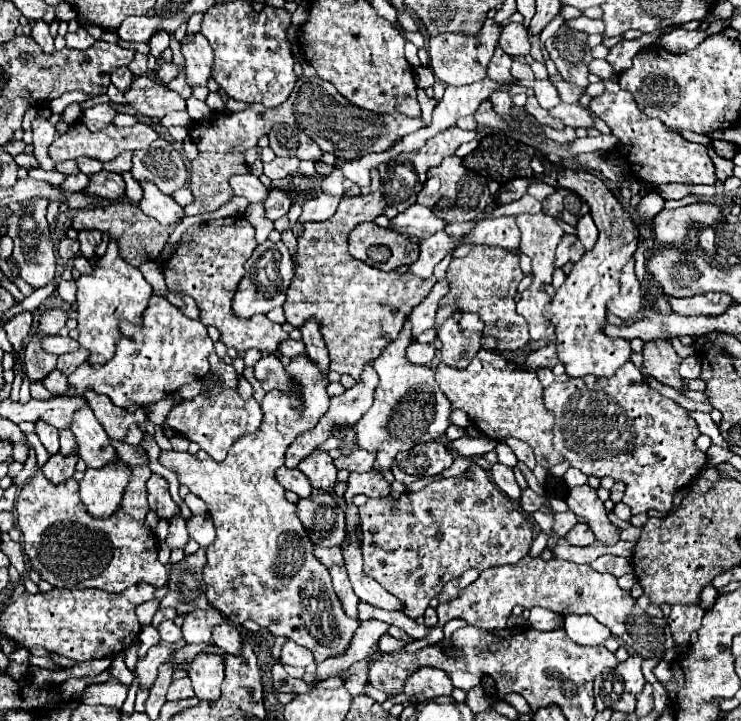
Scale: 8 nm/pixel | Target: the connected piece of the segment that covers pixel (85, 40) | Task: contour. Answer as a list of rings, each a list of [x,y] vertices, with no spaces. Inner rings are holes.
[[[79,28],[73,34],[67,34],[65,40],[67,40],[67,46],[75,48],[75,50],[85,50],[85,48],[89,48],[95,42],[95,38],[87,30],[83,30],[83,28]]]

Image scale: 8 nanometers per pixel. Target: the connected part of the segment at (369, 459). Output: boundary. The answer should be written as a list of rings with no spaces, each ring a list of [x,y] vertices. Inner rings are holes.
[[[355,450],[353,454],[345,456],[345,458],[335,458],[333,460],[337,464],[337,468],[345,468],[349,472],[371,472],[373,470],[373,464],[375,464],[375,454],[373,452],[367,452],[367,450]]]

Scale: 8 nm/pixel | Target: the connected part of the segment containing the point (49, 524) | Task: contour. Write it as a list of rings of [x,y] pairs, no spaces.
[[[147,464],[133,466],[119,510],[99,520],[83,506],[75,478],[53,484],[37,470],[21,488],[15,512],[23,534],[23,550],[41,578],[59,588],[99,588],[107,592],[123,592],[137,582],[163,588],[167,584],[167,570],[157,560],[159,540],[145,528],[145,516],[149,512],[145,484],[149,476],[151,470]]]

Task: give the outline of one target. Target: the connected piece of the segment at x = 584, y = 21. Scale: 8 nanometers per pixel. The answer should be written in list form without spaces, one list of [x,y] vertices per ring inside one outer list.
[[[579,16],[575,20],[567,20],[567,24],[571,28],[581,30],[581,32],[587,32],[587,34],[603,34],[603,22],[601,20],[591,20],[591,18]]]

